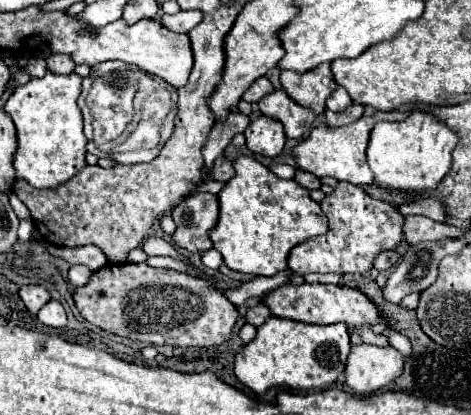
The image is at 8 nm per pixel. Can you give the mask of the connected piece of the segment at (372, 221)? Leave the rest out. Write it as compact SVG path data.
M338 182L334 192L326 196L322 202L322 212L328 218L328 232L318 238L310 238L296 248L292 248L288 256L288 268L294 274L306 276L310 272L358 272L364 274L374 268L374 260L380 252L396 250L402 244L402 224L406 216L398 212L386 200L378 200L368 196L362 186L350 182Z

